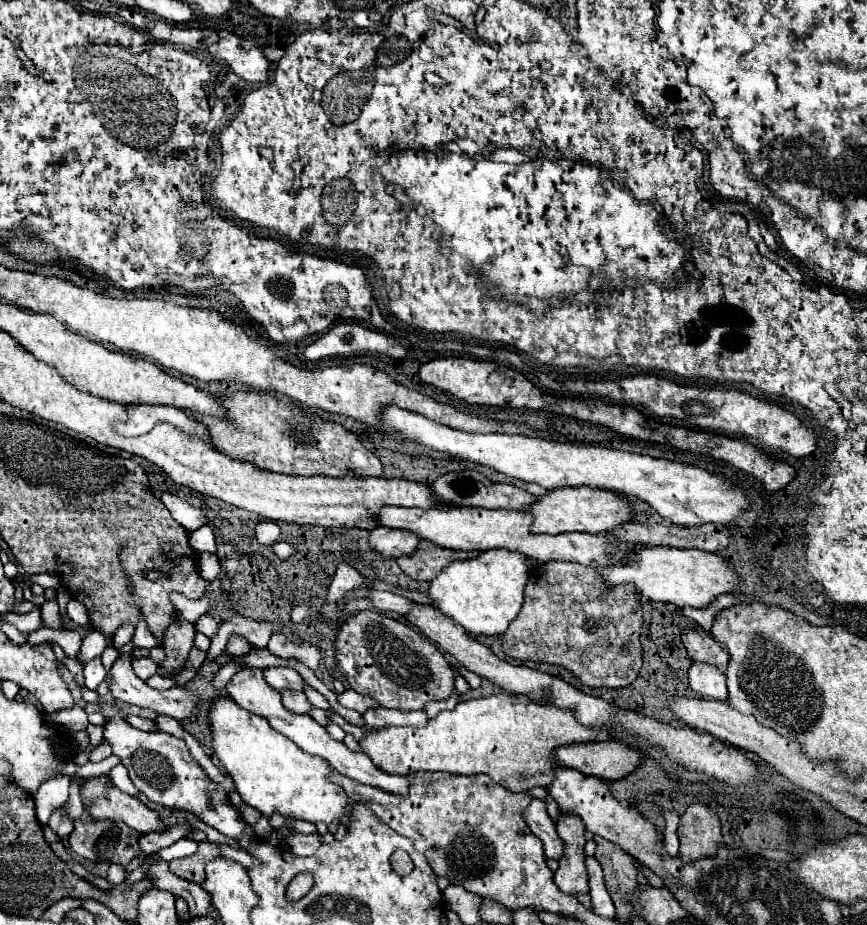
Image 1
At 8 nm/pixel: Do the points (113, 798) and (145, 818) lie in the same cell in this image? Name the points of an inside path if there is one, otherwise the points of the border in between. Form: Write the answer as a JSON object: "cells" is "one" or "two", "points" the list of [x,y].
{"cells":"one","points":[[119,806]]}

